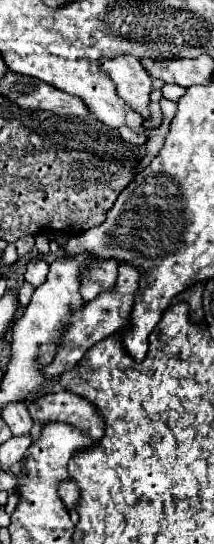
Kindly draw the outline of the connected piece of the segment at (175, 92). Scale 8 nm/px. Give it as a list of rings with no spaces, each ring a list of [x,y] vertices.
[[[166,83],[166,85],[164,85],[164,89],[162,89],[162,93],[164,93],[164,97],[166,97],[166,99],[170,99],[170,101],[178,103],[178,99],[186,93],[186,89],[184,89],[184,87],[180,87],[180,85],[174,85],[174,83]]]

